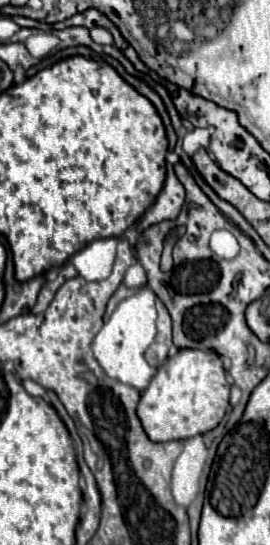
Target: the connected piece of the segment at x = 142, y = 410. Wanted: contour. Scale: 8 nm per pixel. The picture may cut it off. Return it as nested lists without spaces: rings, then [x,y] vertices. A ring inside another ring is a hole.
[[[180,349],[158,369],[150,385],[142,391],[138,417],[152,441],[182,441],[214,429],[228,409],[228,399],[230,385],[222,357],[210,349]]]

